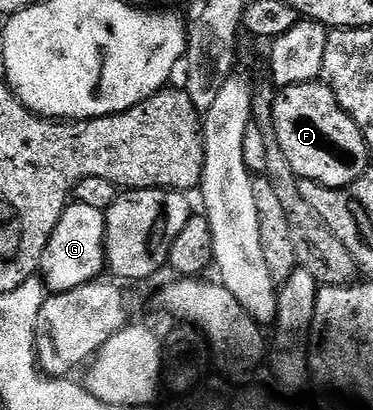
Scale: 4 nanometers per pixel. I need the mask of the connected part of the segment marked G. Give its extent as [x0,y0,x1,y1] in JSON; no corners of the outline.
[40,203,105,293]

